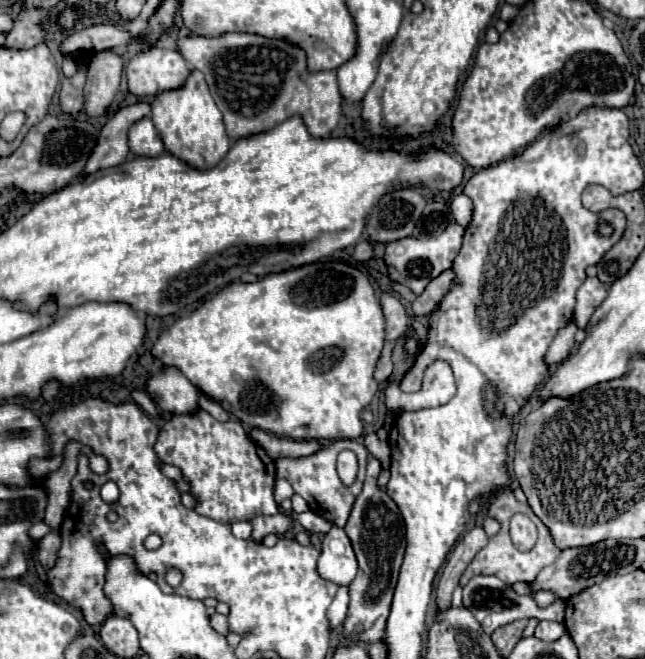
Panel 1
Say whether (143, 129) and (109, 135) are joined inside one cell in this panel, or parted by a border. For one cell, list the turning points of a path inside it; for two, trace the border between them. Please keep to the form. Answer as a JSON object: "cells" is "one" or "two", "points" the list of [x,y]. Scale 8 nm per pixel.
{"cells":"two","points":[[130,156],[128,146],[128,130],[130,129],[130,126],[134,124],[134,122],[141,120],[142,118],[144,118],[144,116],[149,116]]}

